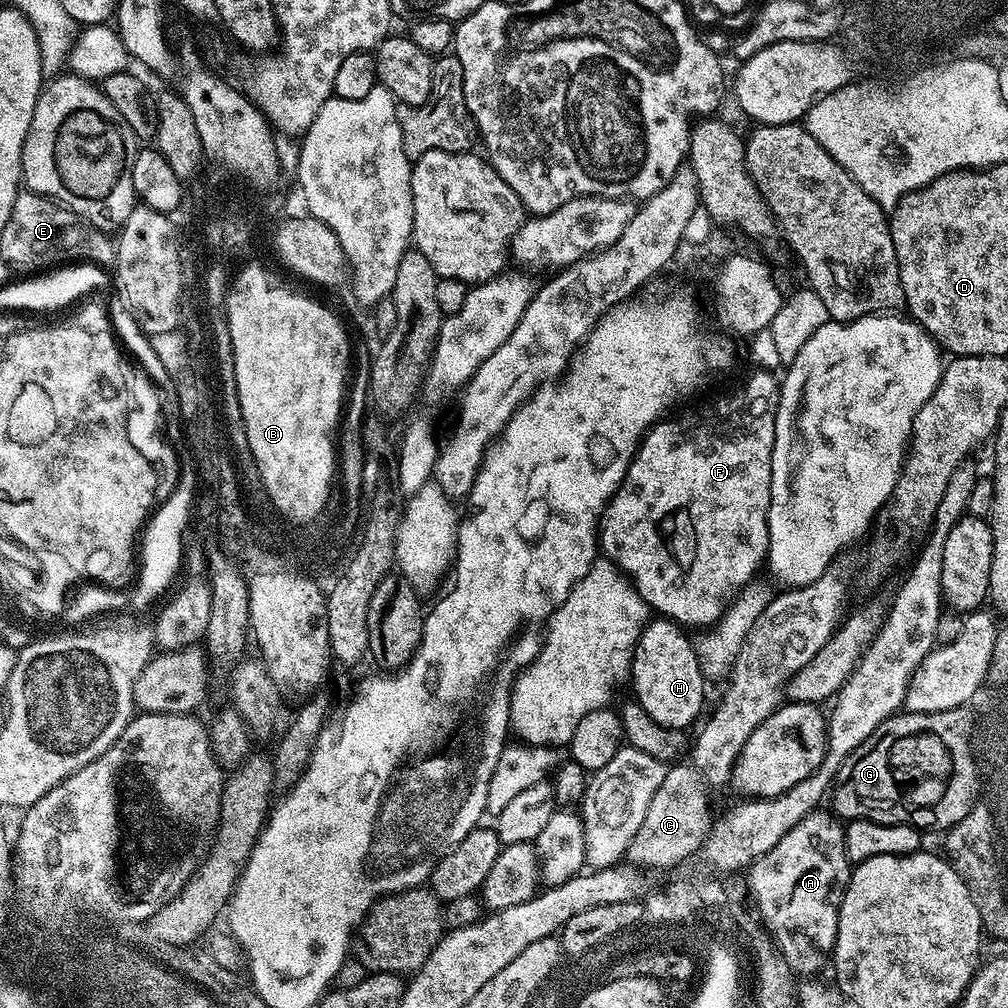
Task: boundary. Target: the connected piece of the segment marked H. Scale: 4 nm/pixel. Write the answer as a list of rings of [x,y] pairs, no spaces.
[[[652,618],[644,626],[644,633],[632,655],[630,685],[636,691],[635,703],[664,727],[690,729],[704,708],[706,677],[696,657],[696,645],[681,625],[667,618]]]

